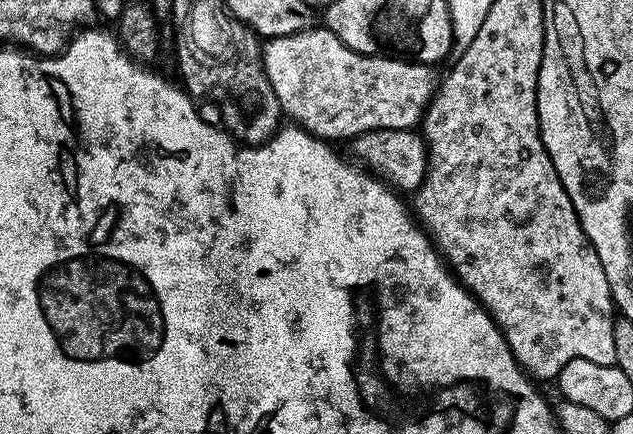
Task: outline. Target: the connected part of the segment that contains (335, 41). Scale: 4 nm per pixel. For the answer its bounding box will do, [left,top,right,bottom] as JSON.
[262,25,440,141]

